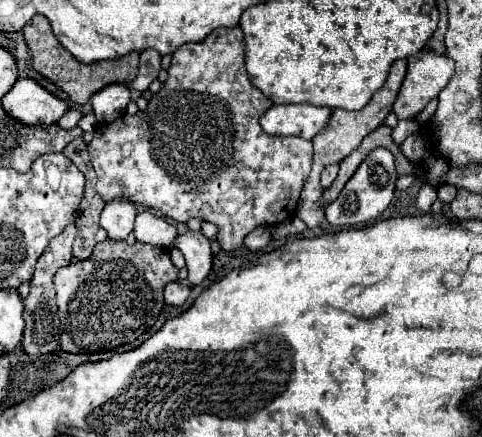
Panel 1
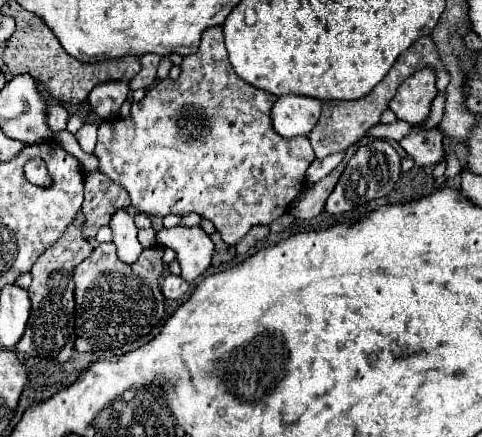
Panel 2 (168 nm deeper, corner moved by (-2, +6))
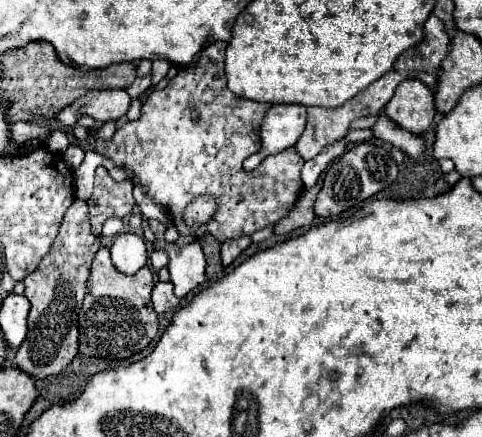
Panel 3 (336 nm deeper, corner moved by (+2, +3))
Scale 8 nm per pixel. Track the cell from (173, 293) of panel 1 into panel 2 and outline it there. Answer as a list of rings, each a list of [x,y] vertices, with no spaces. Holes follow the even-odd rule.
[[[168,274],[164,278],[164,282],[162,282],[162,294],[164,294],[166,300],[180,300],[180,298],[184,298],[188,288],[190,286],[180,276],[172,276],[172,274]]]

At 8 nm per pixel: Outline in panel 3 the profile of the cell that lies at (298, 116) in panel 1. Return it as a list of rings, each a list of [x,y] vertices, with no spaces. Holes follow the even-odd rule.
[[[272,105],[262,121],[261,150],[245,160],[244,170],[255,169],[270,153],[280,153],[286,147],[296,145],[302,129],[306,129],[304,105]]]

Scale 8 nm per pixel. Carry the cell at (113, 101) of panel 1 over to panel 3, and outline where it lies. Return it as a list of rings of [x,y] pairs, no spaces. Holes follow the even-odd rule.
[[[110,89],[110,91],[90,91],[76,99],[70,107],[62,109],[56,119],[62,123],[64,129],[74,127],[76,117],[82,113],[94,117],[96,121],[104,123],[110,119],[118,119],[128,111],[130,95],[124,89]]]

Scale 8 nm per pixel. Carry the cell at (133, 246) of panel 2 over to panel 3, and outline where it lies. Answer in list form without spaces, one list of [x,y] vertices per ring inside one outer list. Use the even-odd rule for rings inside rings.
[[[120,233],[116,235],[112,247],[112,263],[120,273],[134,275],[140,267],[146,265],[146,243],[140,235],[134,233]]]

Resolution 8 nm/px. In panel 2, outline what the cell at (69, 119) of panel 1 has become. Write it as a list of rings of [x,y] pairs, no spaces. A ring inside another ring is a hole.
[[[50,106],[46,110],[46,120],[52,132],[62,132],[68,122],[68,112],[62,106]]]

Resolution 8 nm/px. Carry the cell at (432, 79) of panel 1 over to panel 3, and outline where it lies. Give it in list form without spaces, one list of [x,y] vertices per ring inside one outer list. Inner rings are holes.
[[[406,79],[398,85],[384,113],[402,129],[422,135],[434,123],[434,93],[420,79]]]

